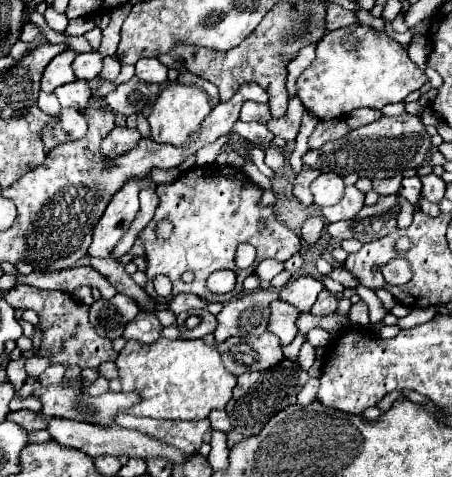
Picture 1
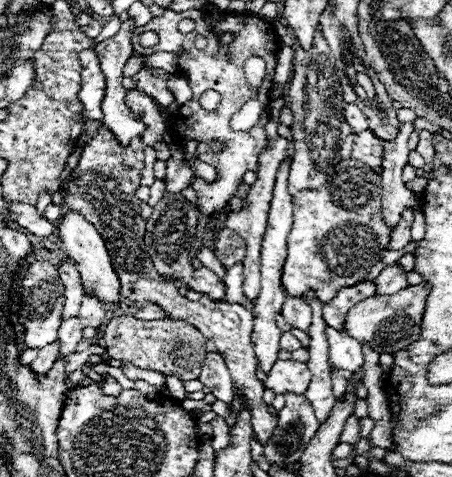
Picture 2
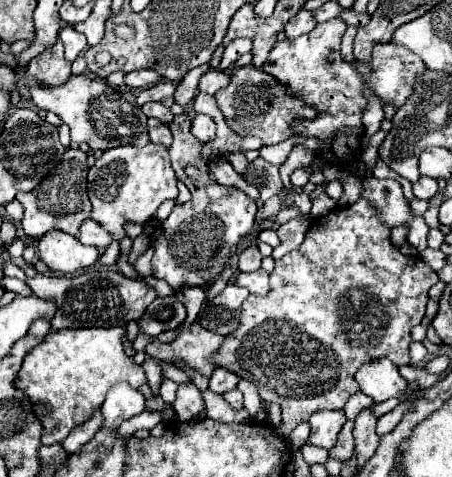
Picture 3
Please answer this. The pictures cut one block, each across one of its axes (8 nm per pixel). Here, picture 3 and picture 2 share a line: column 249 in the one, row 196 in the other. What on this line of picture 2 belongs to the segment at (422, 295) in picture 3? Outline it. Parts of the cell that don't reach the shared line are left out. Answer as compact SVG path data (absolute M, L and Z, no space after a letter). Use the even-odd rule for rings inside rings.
M346 158L340 160L334 174L330 176L330 182L318 190L302 190L294 200L294 226L288 234L288 258L284 266L284 286L288 296L304 296L306 290L314 290L318 298L326 304L330 298L334 298L336 290L342 286L358 284L366 278L368 270L380 262L380 252L390 242L390 230L382 220L380 210L380 192L382 188L364 180L362 172L370 170L362 166L362 162Z

